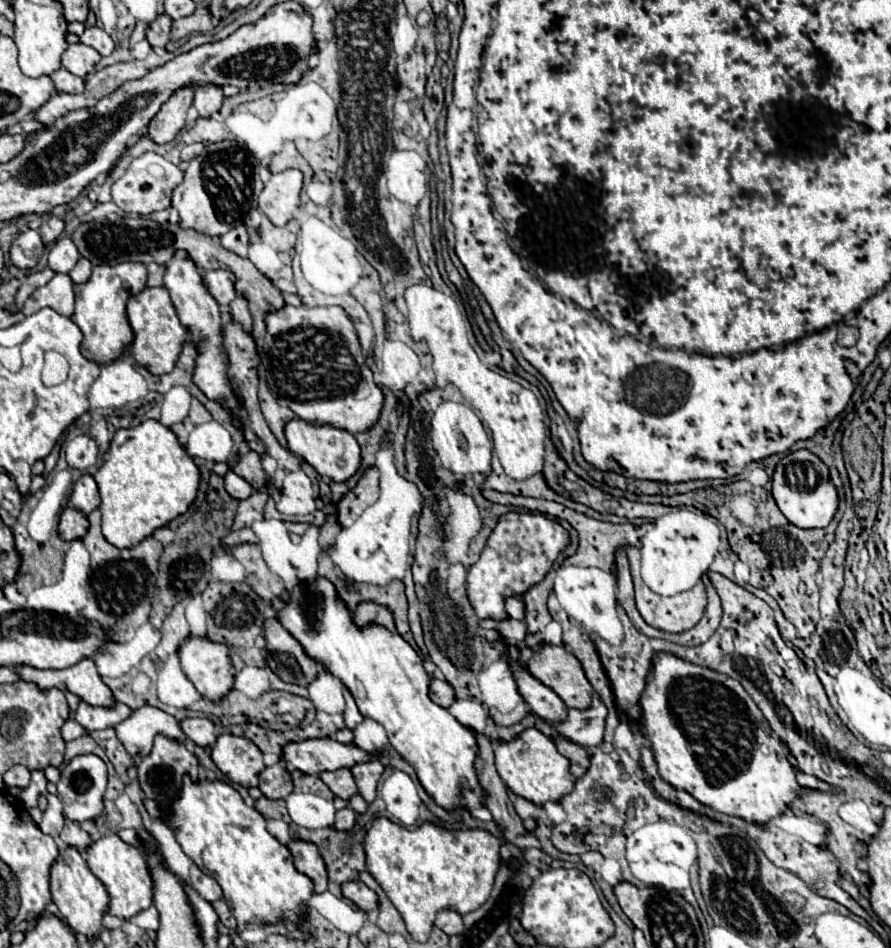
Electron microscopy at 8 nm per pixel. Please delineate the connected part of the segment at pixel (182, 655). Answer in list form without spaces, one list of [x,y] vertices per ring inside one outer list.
[[[187,638],[179,650],[179,660],[185,676],[193,682],[193,686],[203,698],[219,702],[233,690],[233,674],[231,674],[231,660],[227,646],[209,642],[209,638]]]

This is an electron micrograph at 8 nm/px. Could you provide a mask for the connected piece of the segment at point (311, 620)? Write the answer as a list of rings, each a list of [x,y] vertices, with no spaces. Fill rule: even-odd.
[[[317,576],[309,584],[301,582],[295,586],[289,592],[289,600],[277,612],[277,620],[299,640],[309,658],[341,680],[353,694],[359,712],[385,728],[389,744],[415,768],[423,788],[439,806],[449,810],[457,806],[473,810],[483,804],[485,790],[481,790],[473,768],[477,740],[449,710],[431,702],[431,678],[423,668],[421,656],[409,642],[375,622],[363,628],[357,626],[353,612],[337,596],[335,586],[323,576]],[[459,778],[467,778],[467,790],[459,790]]]

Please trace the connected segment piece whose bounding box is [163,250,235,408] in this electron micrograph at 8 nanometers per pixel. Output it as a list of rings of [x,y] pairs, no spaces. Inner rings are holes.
[[[177,250],[171,258],[171,262],[165,266],[165,276],[163,276],[165,288],[171,294],[171,302],[177,308],[179,320],[189,328],[191,338],[199,344],[201,354],[195,360],[195,374],[193,374],[193,382],[203,390],[203,394],[207,398],[217,398],[219,402],[225,402],[225,406],[235,408],[233,402],[233,384],[227,378],[227,370],[225,370],[225,352],[221,350],[221,318],[219,318],[219,304],[215,302],[215,298],[209,294],[205,282],[203,282],[203,274],[197,268],[197,264],[189,258],[189,254],[185,250]]]

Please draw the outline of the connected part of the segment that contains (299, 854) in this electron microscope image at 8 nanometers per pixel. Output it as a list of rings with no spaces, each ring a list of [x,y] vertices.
[[[291,838],[287,842],[287,848],[291,850],[295,868],[313,880],[315,892],[325,892],[327,890],[327,868],[325,868],[325,862],[317,846],[313,842]]]

